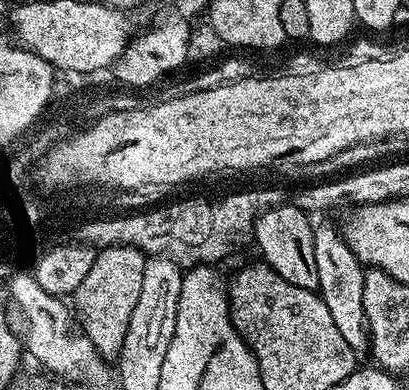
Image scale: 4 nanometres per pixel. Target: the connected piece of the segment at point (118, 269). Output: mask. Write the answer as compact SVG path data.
M116 244L101 249L94 257L92 270L88 270L84 282L80 282L80 286L74 292L72 312L76 317L77 327L83 336L89 338L103 361L117 361L124 346L124 334L128 334L132 310L136 310L136 302L140 299L147 259L146 253L131 245Z

